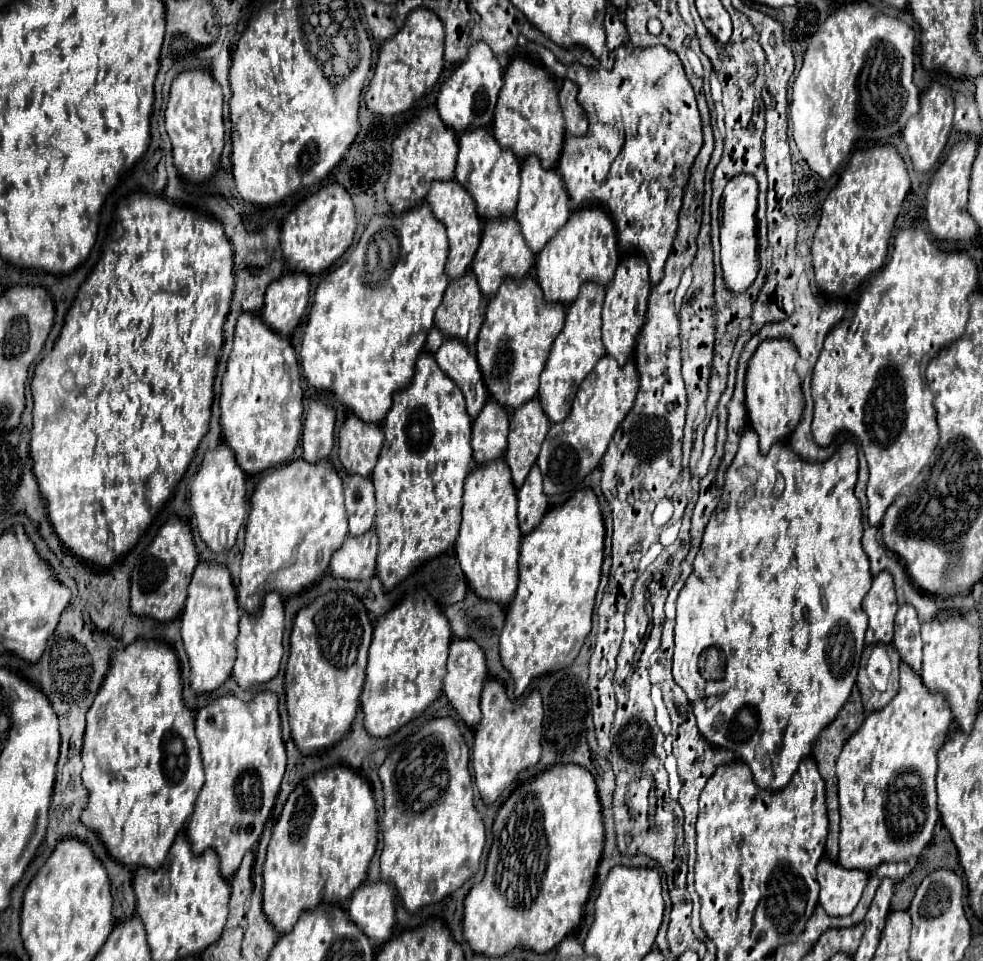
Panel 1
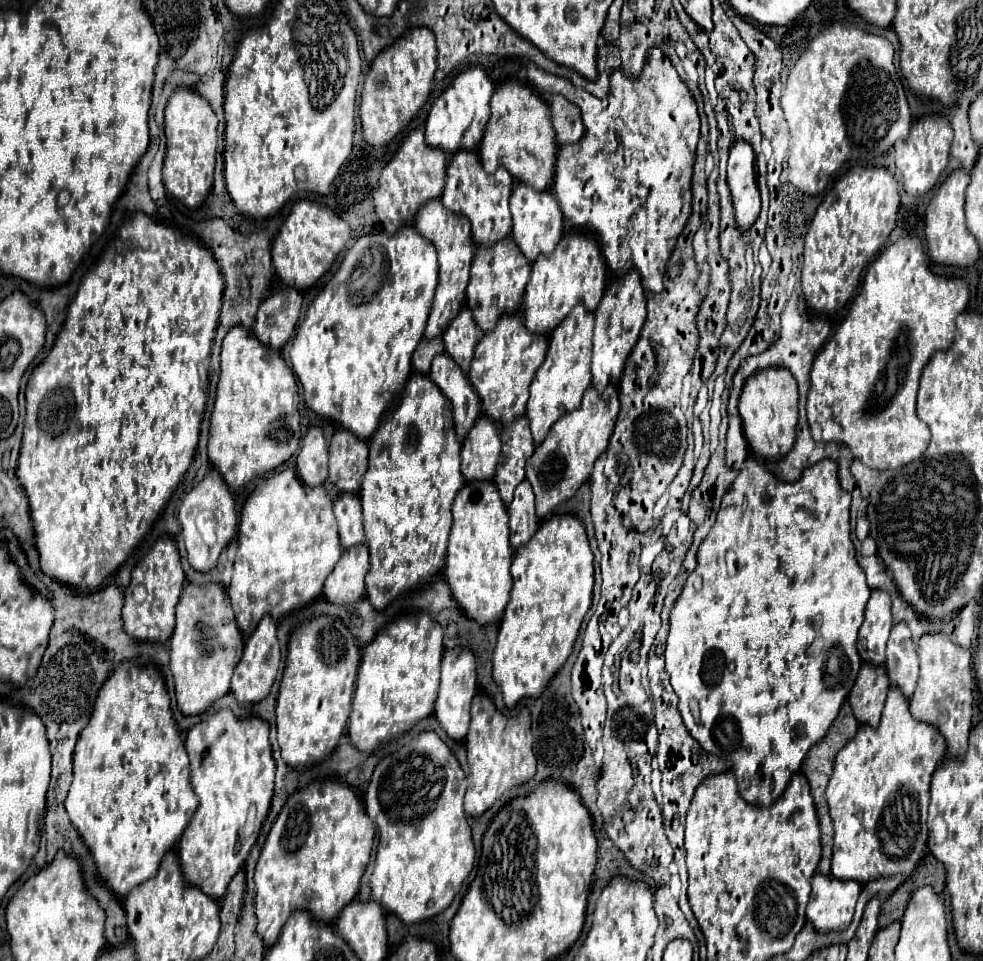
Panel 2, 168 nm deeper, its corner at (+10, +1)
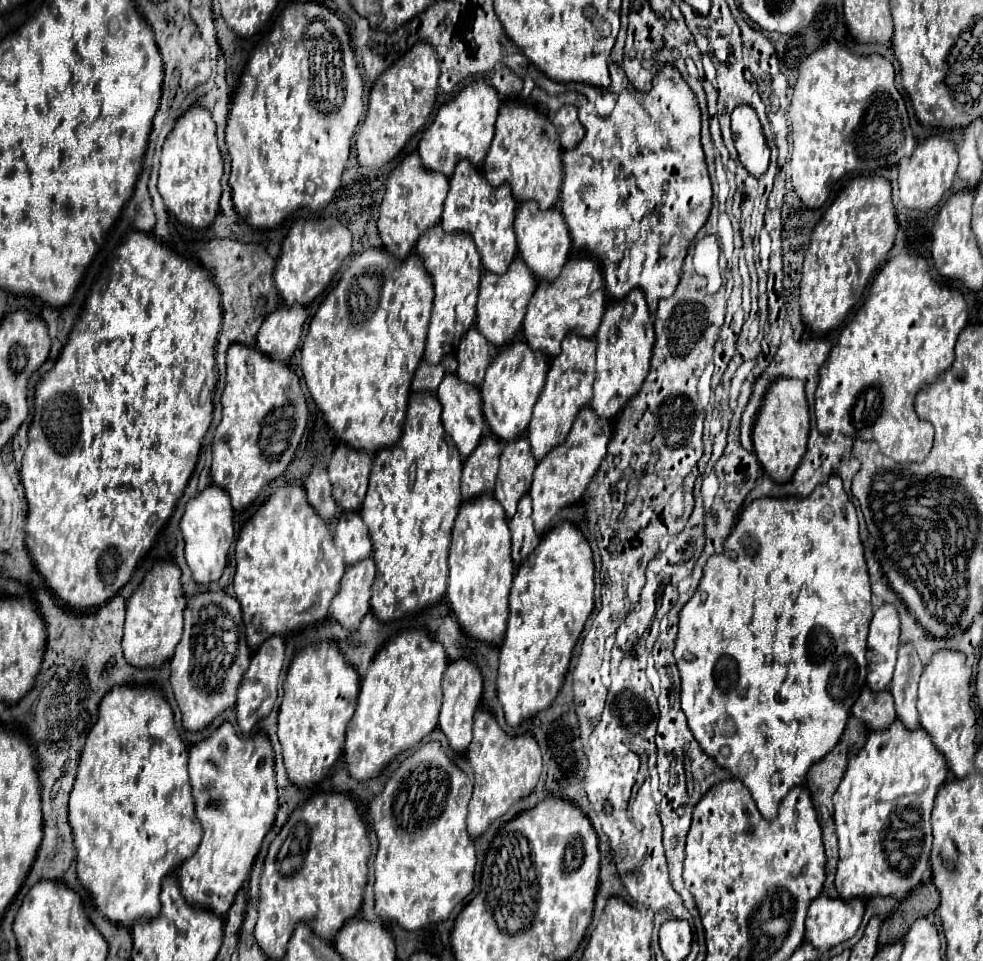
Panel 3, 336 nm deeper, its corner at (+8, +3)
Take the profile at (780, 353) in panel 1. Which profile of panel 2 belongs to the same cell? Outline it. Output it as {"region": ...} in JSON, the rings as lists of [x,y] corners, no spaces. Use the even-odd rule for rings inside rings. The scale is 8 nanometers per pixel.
{"region":[[[785,368],[761,370],[745,382],[745,390],[739,398],[739,414],[743,420],[743,432],[749,444],[749,450],[759,458],[783,460],[795,444],[797,438],[797,382],[793,374]]]}

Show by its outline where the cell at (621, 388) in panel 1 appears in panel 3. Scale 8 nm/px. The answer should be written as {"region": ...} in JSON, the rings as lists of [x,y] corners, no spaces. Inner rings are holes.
{"region":[[[583,406],[579,410],[579,416],[575,418],[575,424],[571,426],[571,432],[567,434],[567,440],[555,446],[543,460],[537,462],[529,492],[529,496],[533,498],[533,522],[537,534],[543,534],[547,530],[551,518],[563,506],[583,498],[585,488],[591,482],[593,474],[597,472],[599,462],[605,458],[611,434],[613,434],[613,420],[603,420],[595,416],[595,412],[589,406]]]}

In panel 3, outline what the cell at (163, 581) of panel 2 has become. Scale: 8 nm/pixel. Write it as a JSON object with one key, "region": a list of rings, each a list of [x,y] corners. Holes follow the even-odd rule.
{"region":[[[157,560],[127,600],[123,654],[131,666],[161,666],[173,656],[177,642],[181,640],[185,596],[181,592],[181,570],[169,560]]]}

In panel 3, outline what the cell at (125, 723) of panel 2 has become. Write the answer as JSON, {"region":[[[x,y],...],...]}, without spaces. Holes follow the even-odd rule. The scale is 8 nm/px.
{"region":[[[119,686],[119,688],[111,688],[111,692],[107,692],[107,696],[103,696],[101,704],[99,704],[99,720],[97,724],[91,728],[91,732],[87,734],[87,744],[83,746],[81,758],[79,758],[79,770],[77,770],[77,780],[75,786],[71,790],[71,798],[69,798],[69,822],[73,828],[73,838],[75,838],[75,850],[77,850],[77,876],[81,880],[81,884],[89,890],[89,892],[157,892],[157,902],[149,900],[143,894],[131,894],[131,896],[119,896],[119,900],[107,902],[101,912],[115,924],[123,924],[123,926],[131,926],[137,918],[153,918],[159,914],[159,888],[161,888],[161,880],[171,874],[175,870],[175,866],[179,866],[183,862],[183,858],[189,858],[199,840],[201,840],[201,824],[195,816],[195,800],[191,794],[191,784],[189,784],[189,776],[187,776],[187,746],[183,744],[175,722],[173,722],[173,710],[169,706],[169,702],[165,700],[165,696],[161,694],[159,688],[155,686]]]}

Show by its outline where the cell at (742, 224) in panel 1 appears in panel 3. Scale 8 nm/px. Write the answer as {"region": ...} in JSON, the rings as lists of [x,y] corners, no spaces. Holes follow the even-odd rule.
{"region":[[[737,106],[731,114],[731,130],[743,168],[753,178],[761,178],[769,166],[769,146],[755,110],[751,106]]]}

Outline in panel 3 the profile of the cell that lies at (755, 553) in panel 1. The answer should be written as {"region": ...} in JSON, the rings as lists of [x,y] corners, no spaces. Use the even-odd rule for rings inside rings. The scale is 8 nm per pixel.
{"region":[[[831,474],[829,480],[827,480],[825,484],[817,486],[817,488],[815,488],[809,496],[805,496],[805,498],[769,498],[769,496],[765,496],[765,498],[757,498],[757,500],[753,500],[747,508],[743,508],[743,512],[739,514],[735,526],[731,528],[731,532],[729,532],[729,536],[727,536],[727,540],[725,540],[725,544],[723,544],[723,552],[721,552],[721,554],[715,554],[715,556],[711,556],[711,558],[707,560],[707,564],[703,566],[703,578],[701,578],[701,582],[699,582],[699,586],[697,586],[693,598],[681,608],[681,612],[679,612],[679,634],[677,634],[675,650],[673,650],[673,656],[675,656],[677,668],[679,668],[679,674],[681,674],[681,708],[683,708],[685,716],[687,716],[689,728],[691,728],[695,740],[699,742],[699,746],[701,746],[709,756],[713,756],[715,762],[717,762],[719,766],[729,768],[729,772],[731,772],[735,778],[739,778],[739,780],[749,788],[749,792],[753,794],[755,804],[757,804],[757,808],[759,808],[759,812],[763,814],[765,820],[773,820],[773,818],[777,816],[777,806],[779,806],[779,802],[785,798],[785,794],[787,794],[793,786],[803,784],[809,766],[815,764],[819,758],[823,758],[823,756],[825,756],[825,754],[827,754],[827,752],[839,742],[839,738],[841,738],[841,734],[843,734],[843,728],[845,728],[845,724],[847,724],[847,718],[849,718],[851,706],[853,706],[853,702],[857,700],[861,688],[865,686],[865,666],[867,666],[867,660],[865,660],[867,642],[865,642],[865,640],[867,640],[867,630],[869,630],[871,616],[873,616],[871,586],[869,586],[869,572],[867,572],[867,564],[865,564],[865,556],[863,556],[863,544],[861,544],[861,538],[859,538],[857,514],[855,514],[855,506],[853,506],[853,502],[851,502],[849,496],[845,494],[845,490],[843,490],[843,482],[841,482],[841,478],[839,478],[837,474]]]}

